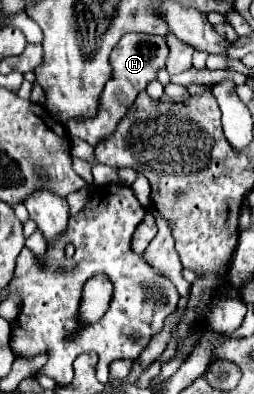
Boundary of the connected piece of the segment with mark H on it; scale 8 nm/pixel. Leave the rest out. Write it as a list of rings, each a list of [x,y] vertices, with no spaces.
[[[124,34],[116,48],[110,54],[110,64],[112,64],[112,78],[106,82],[106,88],[100,94],[98,100],[98,116],[92,116],[90,120],[68,120],[68,132],[70,136],[80,136],[88,144],[96,146],[98,140],[104,136],[112,134],[116,124],[122,120],[122,116],[128,112],[136,96],[146,90],[148,82],[156,80],[158,68],[164,68],[168,58],[168,46],[162,36],[150,36],[150,34]]]

